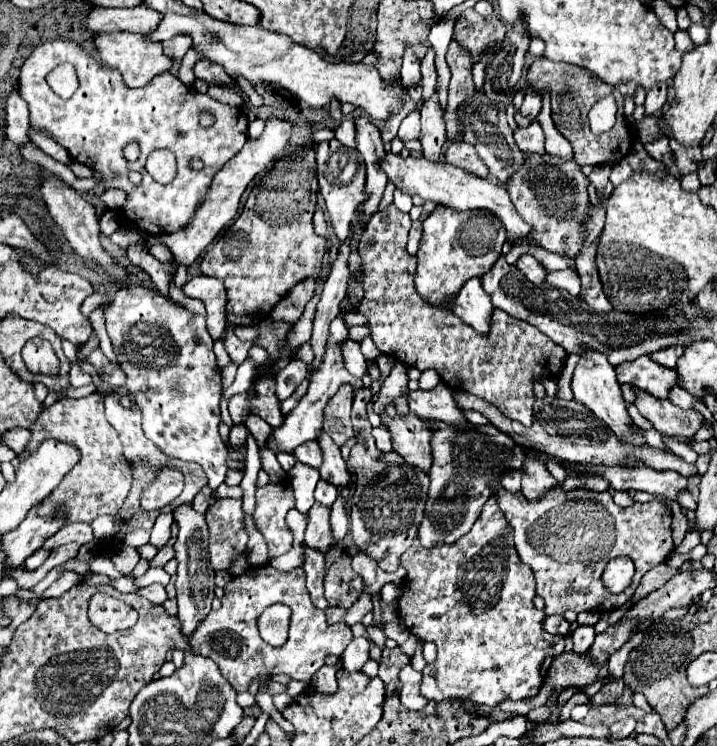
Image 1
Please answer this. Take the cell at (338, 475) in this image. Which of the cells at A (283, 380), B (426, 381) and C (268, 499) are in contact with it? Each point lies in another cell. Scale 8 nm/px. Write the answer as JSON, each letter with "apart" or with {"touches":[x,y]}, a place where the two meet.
{"A":"apart","B":"apart","C":"apart"}

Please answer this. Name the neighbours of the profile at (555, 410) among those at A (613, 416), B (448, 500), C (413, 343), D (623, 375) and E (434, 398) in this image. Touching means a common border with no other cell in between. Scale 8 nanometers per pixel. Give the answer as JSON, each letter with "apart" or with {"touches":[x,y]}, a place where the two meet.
{"A":{"touches":[606,425]},"B":{"touches":[511,437]},"C":{"touches":[496,407]},"D":"apart","E":{"touches":[455,402]}}

